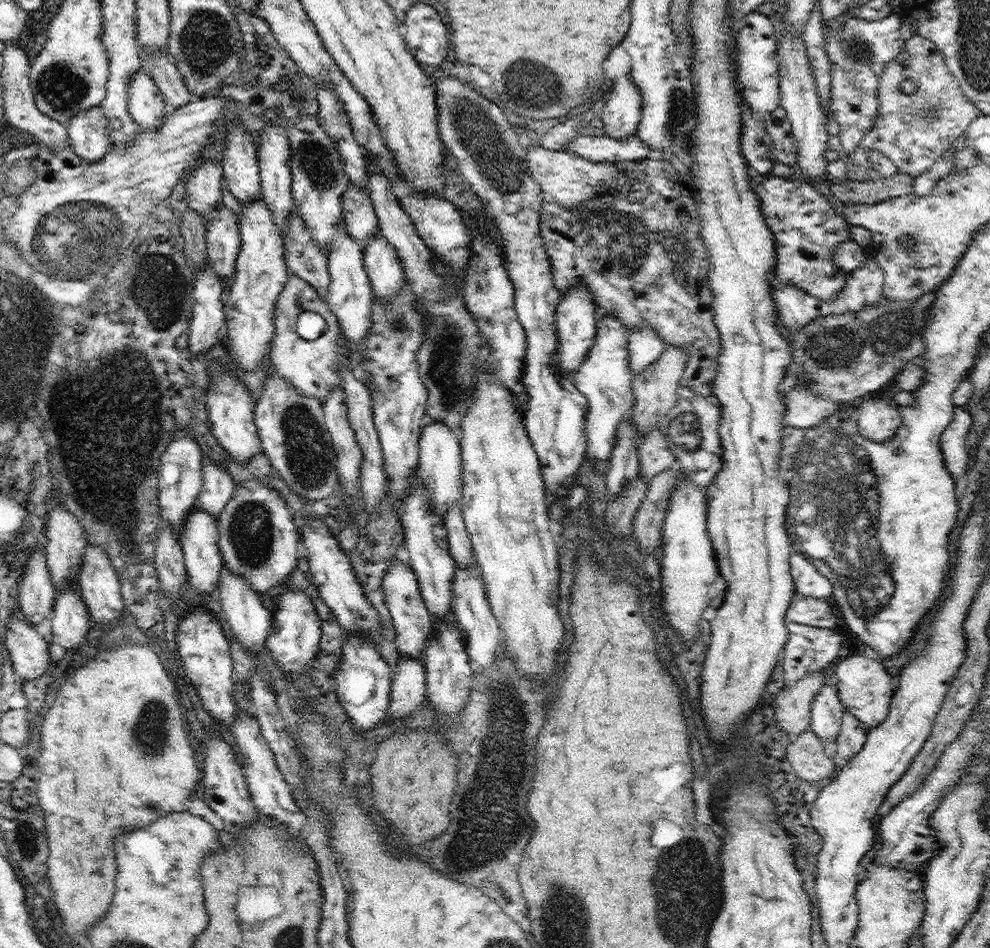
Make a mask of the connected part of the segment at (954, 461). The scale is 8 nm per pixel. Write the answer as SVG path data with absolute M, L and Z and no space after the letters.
M956 406L952 421L940 436L939 446L942 449L944 466L955 482L961 479L972 463L972 455L966 445L971 426L970 412Z

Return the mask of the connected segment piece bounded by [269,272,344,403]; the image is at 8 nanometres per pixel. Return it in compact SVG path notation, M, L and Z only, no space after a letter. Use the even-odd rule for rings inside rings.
M292 272L288 276L288 282L286 282L284 290L280 292L277 299L275 328L276 335L271 342L269 360L278 377L282 377L286 382L290 382L292 386L296 386L300 396L316 398L322 403L324 400L328 400L334 386L342 388L344 380L340 373L339 359L336 357L341 331L336 316L331 312L326 300L320 298L315 288ZM304 312L316 312L326 320L327 328L318 340L303 340L297 334L298 316Z

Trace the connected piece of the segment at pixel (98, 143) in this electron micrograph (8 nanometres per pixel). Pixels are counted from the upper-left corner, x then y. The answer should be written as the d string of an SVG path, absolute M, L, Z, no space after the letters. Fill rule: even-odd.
M99 105L72 117L67 126L67 135L76 156L88 162L98 162L108 154L112 142L106 119Z

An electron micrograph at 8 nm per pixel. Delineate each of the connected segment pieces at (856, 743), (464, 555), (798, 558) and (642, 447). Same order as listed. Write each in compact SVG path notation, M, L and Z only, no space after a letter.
M846 710L842 716L840 734L835 742L837 744L836 756L850 762L864 747L868 736L867 731L864 724Z
M459 502L452 504L452 508L448 510L448 514L444 518L444 526L448 534L450 556L456 562L456 566L460 566L462 570L464 568L475 568L473 546L465 527Z
M803 553L790 555L790 574L794 584L794 595L814 596L827 599L832 597L833 586L820 574L818 566L809 561Z
M652 426L648 432L649 434L639 441L638 449L640 456L639 474L649 483L656 474L676 465L676 460L668 442L658 430L658 426Z

